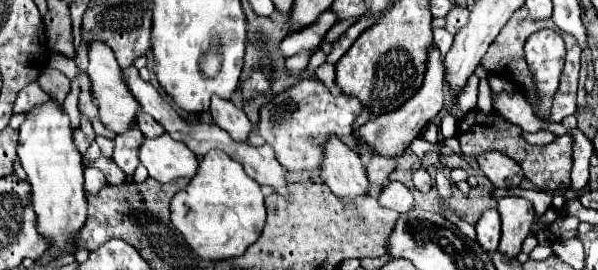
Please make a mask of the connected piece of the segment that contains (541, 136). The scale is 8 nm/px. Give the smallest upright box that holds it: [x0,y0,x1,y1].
[525,129,557,145]

